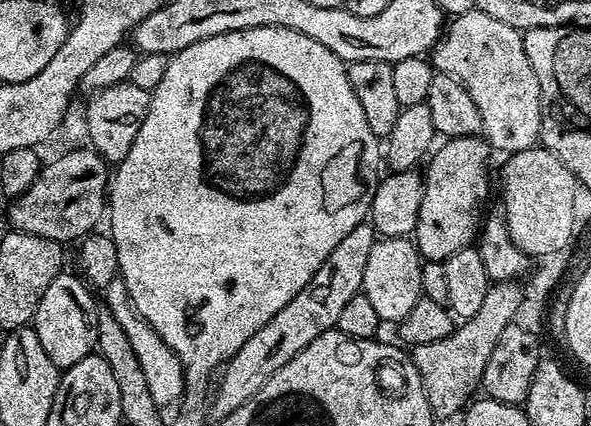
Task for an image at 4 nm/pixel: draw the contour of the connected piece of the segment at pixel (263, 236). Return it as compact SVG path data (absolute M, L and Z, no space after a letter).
M255 27L254 29L244 29L244 31L231 31L223 35L211 35L211 39L191 43L191 47L169 57L169 66L159 87L151 90L149 110L139 127L139 135L135 135L135 143L131 143L131 151L127 151L127 155L116 166L109 182L107 194L107 225L109 221L109 226L107 229L119 251L119 267L121 268L119 280L127 287L127 293L138 315L156 331L159 339L163 339L163 343L167 343L167 347L171 347L171 351L175 351L175 355L181 360L181 369L185 372L183 391L191 391L195 395L207 395L207 385L205 384L208 383L209 376L213 372L216 374L228 362L229 358L239 351L239 347L243 347L243 343L247 343L247 339L251 339L251 335L255 335L255 331L259 331L259 327L263 327L271 318L279 315L279 311L283 311L283 307L287 307L287 303L291 303L291 299L295 299L295 295L299 295L299 291L308 287L315 271L319 271L319 267L327 259L327 255L331 255L331 251L335 251L335 247L339 247L340 241L345 236L351 235L351 231L355 231L355 227L366 224L379 182L377 172L380 171L381 165L383 169L382 142L373 134L371 127L367 127L367 119L363 116L363 107L359 104L359 95L355 95L349 82L346 62L336 57L327 47L323 47L323 43L315 43L315 39L307 39L307 35L303 35L299 31L291 31L287 27Z

